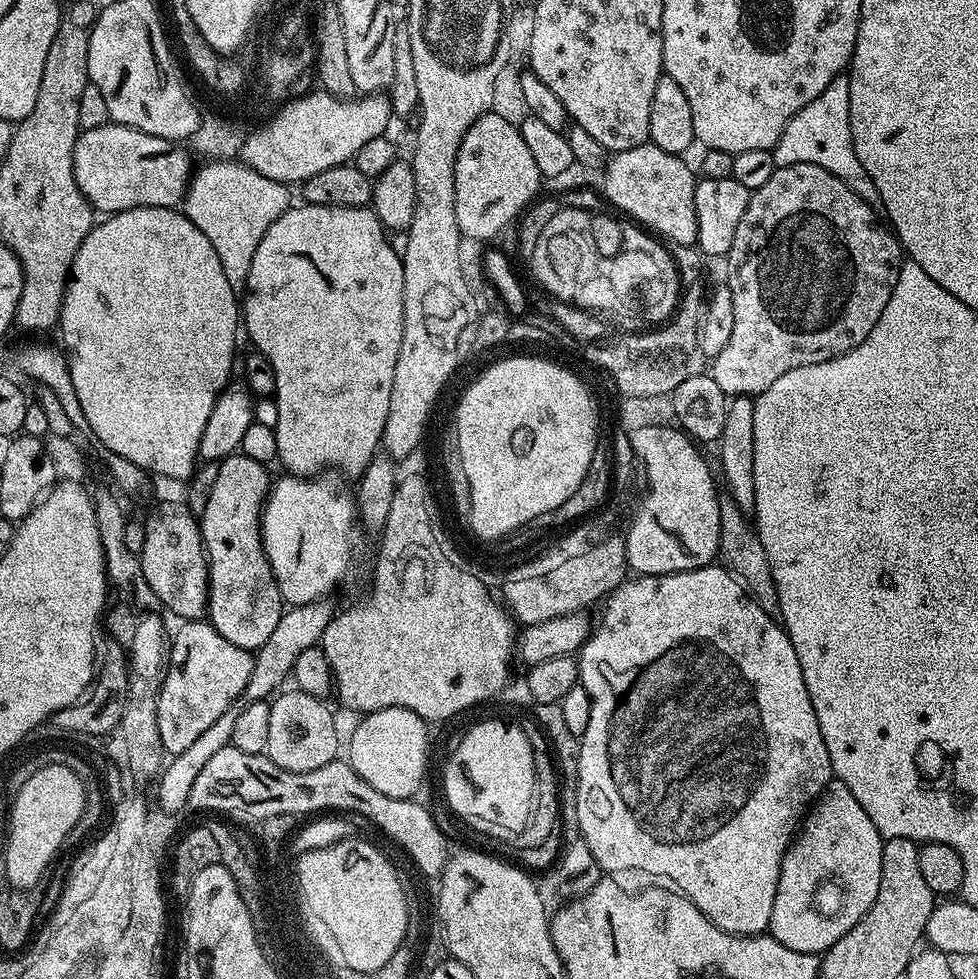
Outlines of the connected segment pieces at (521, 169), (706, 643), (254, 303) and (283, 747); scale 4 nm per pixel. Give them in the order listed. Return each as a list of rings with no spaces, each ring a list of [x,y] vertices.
[[[496,110],[483,112],[478,119],[470,126],[470,130],[466,130],[466,134],[462,138],[462,146],[458,146],[458,158],[454,162],[454,218],[458,218],[458,230],[461,237],[472,240],[492,240],[508,223],[515,221],[537,199],[536,191],[542,188],[542,177],[538,166],[534,166],[534,158],[530,154],[530,149],[526,147],[526,142],[522,142],[522,134],[519,127],[515,123],[511,124],[504,116],[499,116]]]
[[[709,566],[709,567],[706,567],[706,568],[699,568],[699,569],[698,569],[698,570],[686,570],[686,571],[685,571],[685,572],[675,572],[675,573],[674,573],[674,574],[666,574],[666,575],[665,575],[665,576],[642,576],[642,575],[637,575],[637,576],[636,576],[636,577],[635,577],[635,578],[628,578],[628,579],[625,579],[625,581],[624,581],[624,583],[623,583],[623,584],[619,584],[619,585],[618,585],[618,586],[617,586],[617,587],[616,587],[616,589],[615,589],[615,590],[613,590],[613,592],[612,592],[612,593],[611,593],[611,594],[609,594],[609,595],[608,595],[608,596],[607,596],[607,598],[606,598],[606,599],[605,599],[605,600],[604,600],[604,601],[603,601],[603,604],[602,604],[602,607],[604,607],[604,609],[602,609],[602,610],[601,610],[601,612],[600,612],[600,621],[598,621],[598,622],[597,622],[597,624],[596,624],[596,621],[595,621],[595,624],[594,624],[594,627],[593,627],[593,628],[592,628],[592,629],[591,629],[591,631],[589,631],[589,634],[588,634],[588,641],[587,641],[587,642],[586,642],[586,643],[584,643],[584,644],[583,644],[583,645],[582,645],[582,646],[581,646],[581,647],[580,647],[580,650],[579,650],[579,653],[578,653],[578,661],[579,661],[579,681],[578,681],[578,684],[579,684],[579,687],[581,687],[581,688],[584,688],[584,689],[585,689],[585,690],[586,690],[586,694],[590,694],[590,722],[589,722],[589,724],[588,724],[588,725],[586,725],[586,730],[585,730],[585,731],[584,731],[584,735],[583,735],[583,736],[581,736],[581,737],[579,737],[579,741],[580,741],[580,757],[579,757],[579,758],[578,758],[578,786],[577,786],[577,787],[576,787],[576,794],[575,794],[575,797],[574,797],[574,803],[576,803],[576,824],[577,824],[577,826],[578,826],[578,827],[580,827],[580,828],[577,828],[577,829],[578,829],[578,835],[579,835],[579,836],[581,836],[581,838],[583,838],[583,839],[584,839],[584,841],[585,841],[585,842],[586,842],[586,845],[587,845],[587,846],[590,846],[590,854],[594,854],[594,858],[595,858],[595,859],[596,859],[596,863],[597,863],[597,865],[599,865],[599,867],[600,867],[600,868],[601,868],[601,869],[603,869],[603,871],[604,871],[604,872],[605,872],[605,873],[608,873],[608,874],[616,874],[616,873],[612,873],[612,872],[632,872],[632,871],[636,871],[636,872],[649,872],[649,874],[650,874],[650,875],[652,875],[652,876],[665,876],[665,878],[666,878],[666,879],[668,879],[668,880],[673,880],[673,882],[674,882],[674,883],[676,883],[676,884],[677,884],[677,885],[676,885],[676,884],[673,884],[673,885],[675,885],[675,887],[676,887],[676,888],[677,888],[677,889],[679,889],[679,891],[680,891],[680,892],[681,892],[681,893],[683,893],[683,895],[685,895],[685,896],[687,896],[687,897],[688,897],[688,900],[689,900],[689,902],[690,902],[690,903],[692,903],[692,904],[693,904],[693,905],[694,905],[694,906],[698,906],[698,910],[702,910],[702,914],[706,914],[706,918],[710,918],[710,922],[714,922],[714,926],[718,926],[718,927],[719,927],[719,928],[720,928],[720,929],[721,929],[721,930],[722,930],[722,931],[723,931],[723,932],[732,932],[732,933],[733,933],[733,934],[734,934],[734,935],[735,935],[735,936],[758,936],[758,935],[761,935],[761,934],[764,934],[764,933],[767,933],[767,932],[768,932],[768,923],[769,923],[769,922],[770,922],[770,910],[772,910],[772,909],[773,909],[773,908],[774,908],[774,894],[775,894],[775,893],[776,893],[776,891],[777,891],[777,890],[778,890],[778,874],[779,874],[779,873],[780,873],[780,867],[781,867],[781,866],[782,866],[782,858],[783,858],[783,857],[784,857],[784,855],[785,855],[785,854],[786,854],[786,850],[787,850],[787,849],[788,849],[788,847],[790,847],[790,845],[792,845],[792,838],[793,838],[793,836],[795,836],[795,835],[796,835],[796,833],[797,833],[797,831],[798,831],[798,829],[799,829],[799,826],[800,826],[800,821],[801,821],[801,820],[803,820],[803,819],[804,819],[804,817],[805,817],[805,815],[806,815],[806,813],[807,813],[807,811],[808,811],[808,809],[809,809],[809,807],[810,807],[810,806],[811,806],[811,805],[813,805],[813,804],[815,804],[815,803],[816,803],[816,801],[817,801],[817,800],[819,800],[819,799],[820,799],[820,795],[821,795],[821,794],[822,794],[822,793],[824,793],[824,791],[825,791],[825,790],[826,790],[826,789],[827,789],[827,788],[828,788],[828,787],[829,787],[829,785],[831,785],[831,783],[832,783],[832,781],[833,781],[833,779],[834,779],[834,777],[833,777],[833,774],[832,774],[832,767],[831,767],[831,766],[830,766],[830,754],[826,754],[826,742],[822,742],[822,730],[821,730],[821,729],[820,729],[820,727],[819,727],[819,726],[818,726],[818,714],[817,714],[817,713],[816,713],[816,711],[815,711],[815,710],[814,710],[814,706],[813,706],[813,705],[812,705],[812,703],[811,703],[811,702],[810,702],[810,694],[809,694],[809,693],[808,693],[808,691],[807,691],[807,690],[806,690],[806,682],[805,682],[805,681],[804,681],[804,679],[803,679],[803,678],[802,678],[802,666],[798,666],[798,654],[794,654],[794,646],[793,646],[793,645],[792,645],[792,643],[791,643],[791,642],[790,642],[790,638],[789,638],[789,637],[788,637],[788,634],[787,634],[787,632],[785,632],[785,631],[784,631],[784,629],[783,629],[783,627],[781,627],[781,625],[780,625],[780,624],[779,624],[779,623],[777,623],[777,621],[776,621],[776,620],[775,620],[775,619],[774,619],[774,617],[772,617],[772,616],[771,616],[771,615],[770,615],[770,614],[766,614],[766,610],[762,610],[762,606],[758,606],[758,602],[754,602],[754,601],[753,601],[753,600],[751,600],[751,599],[750,599],[750,597],[748,597],[748,595],[747,595],[747,594],[745,594],[745,592],[744,592],[744,591],[743,591],[743,590],[742,590],[742,586],[738,586],[738,582],[734,582],[734,578],[733,578],[733,577],[732,577],[732,576],[731,576],[731,574],[730,574],[730,573],[728,573],[728,571],[726,571],[726,570],[725,570],[725,568],[721,568],[721,567],[719,567],[719,566]]]
[[[301,203],[300,208],[289,207],[287,212],[266,230],[258,250],[254,250],[254,262],[250,262],[248,283],[242,289],[242,328],[252,339],[251,347],[262,353],[274,366],[274,382],[278,406],[276,437],[278,460],[284,463],[283,471],[294,476],[316,478],[327,468],[333,468],[344,476],[360,477],[382,448],[386,430],[386,414],[390,414],[390,390],[394,390],[394,366],[398,366],[398,350],[402,350],[404,329],[404,262],[401,253],[391,244],[389,233],[371,207],[347,208],[346,206],[314,206]]]
[[[297,688],[290,690],[281,691],[271,701],[267,756],[276,765],[291,772],[305,772],[328,765],[339,753],[338,730],[329,708],[317,696],[308,695]]]

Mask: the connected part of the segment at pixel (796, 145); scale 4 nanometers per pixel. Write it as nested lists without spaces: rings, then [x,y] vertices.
[[[841,74],[814,98],[790,122],[786,122],[786,130],[778,138],[776,147],[771,149],[772,157],[777,168],[791,164],[809,164],[822,166],[822,170],[830,170],[834,178],[842,178],[858,198],[862,198],[875,210],[877,214],[883,213],[882,194],[878,194],[878,186],[866,174],[866,166],[858,162],[858,154],[854,150],[854,142],[850,134],[850,90],[848,89],[847,75]]]

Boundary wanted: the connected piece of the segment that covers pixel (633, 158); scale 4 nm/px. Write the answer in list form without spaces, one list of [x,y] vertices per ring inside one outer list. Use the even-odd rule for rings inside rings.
[[[646,143],[634,150],[622,150],[607,161],[602,172],[604,196],[616,208],[629,212],[633,221],[673,244],[695,245],[698,222],[694,210],[697,173],[688,169],[683,155],[666,154],[658,146]]]

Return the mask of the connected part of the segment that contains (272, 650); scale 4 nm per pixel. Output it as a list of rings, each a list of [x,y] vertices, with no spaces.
[[[325,598],[309,604],[293,604],[282,613],[278,626],[270,630],[270,638],[266,638],[266,642],[262,642],[262,646],[255,649],[250,678],[244,687],[244,704],[268,700],[281,687],[279,684],[284,679],[289,679],[294,662],[298,662],[298,654],[319,645],[322,634],[334,615],[334,607],[332,608],[330,601],[331,599]]]

